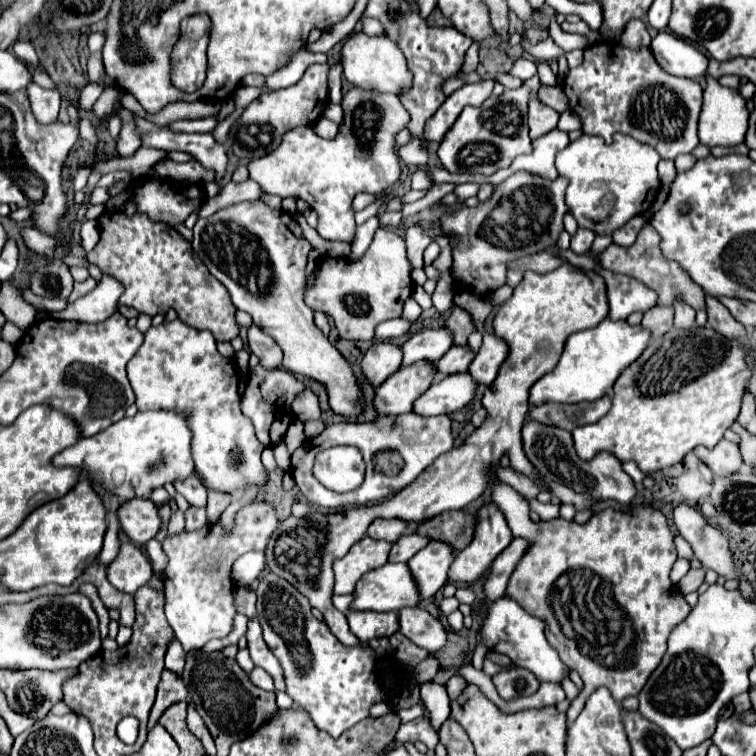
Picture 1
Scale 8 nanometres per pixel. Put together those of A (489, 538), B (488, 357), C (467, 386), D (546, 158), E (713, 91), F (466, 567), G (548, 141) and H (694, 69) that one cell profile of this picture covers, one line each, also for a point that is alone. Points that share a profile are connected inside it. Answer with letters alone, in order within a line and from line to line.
A F
B
C
D G
E
H

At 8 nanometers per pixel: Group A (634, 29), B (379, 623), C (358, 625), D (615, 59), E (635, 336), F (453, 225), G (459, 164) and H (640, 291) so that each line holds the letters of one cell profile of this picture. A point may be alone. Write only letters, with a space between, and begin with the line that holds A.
A
B C
D
E
F
G
H

